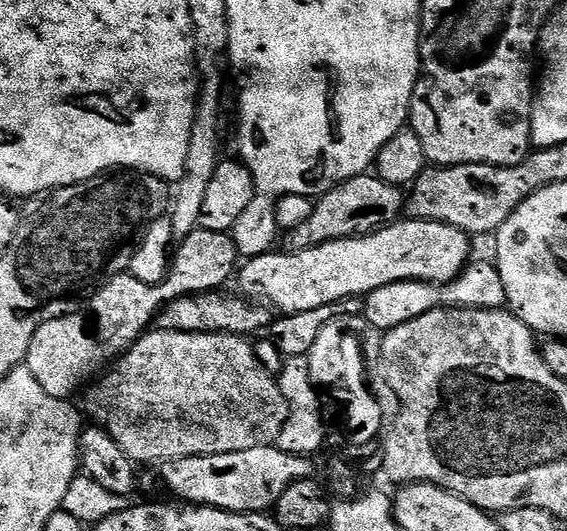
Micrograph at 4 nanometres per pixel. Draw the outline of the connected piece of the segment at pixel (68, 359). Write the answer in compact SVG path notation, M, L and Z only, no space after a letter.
M202 228L194 230L188 238L182 239L178 243L167 276L158 286L141 284L141 280L134 278L130 272L117 274L114 278L104 282L90 295L91 311L87 315L63 314L60 318L51 318L48 322L41 323L40 326L38 323L34 327L35 335L29 344L25 364L29 368L29 372L33 372L37 384L41 384L41 388L45 388L45 392L49 392L49 396L70 399L71 394L77 393L79 389L81 389L80 391L84 389L83 382L88 381L87 383L90 383L104 367L122 358L131 345L137 339L143 337L145 331L156 319L159 311L167 303L183 298L187 294L210 294L222 291L226 287L223 285L230 278L232 281L236 277L237 267L240 262L241 259L235 247L235 242L231 239L228 231L204 230Z

